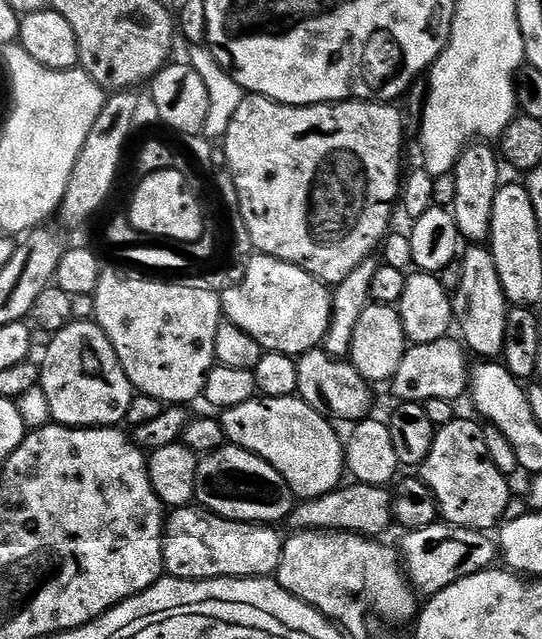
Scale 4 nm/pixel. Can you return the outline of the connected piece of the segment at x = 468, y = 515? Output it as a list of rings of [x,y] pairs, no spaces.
[[[456,418],[439,427],[429,456],[420,466],[420,478],[431,490],[443,519],[449,524],[490,530],[505,517],[510,502],[509,477],[492,462],[483,427],[472,420]]]

